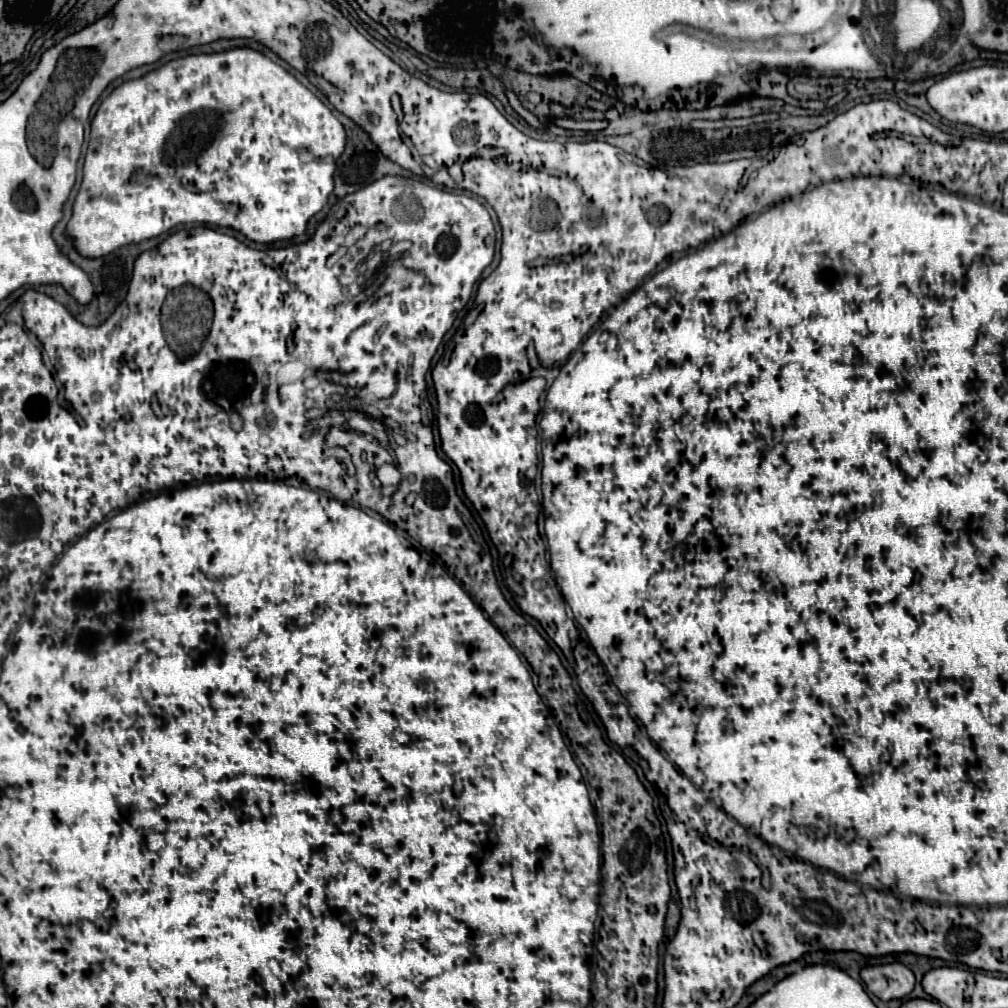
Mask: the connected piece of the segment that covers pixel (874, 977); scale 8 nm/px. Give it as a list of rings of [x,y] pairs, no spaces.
[[[900,962],[866,966],[860,970],[860,978],[866,984],[866,988],[884,1002],[904,998],[912,992],[916,982],[914,974]]]

